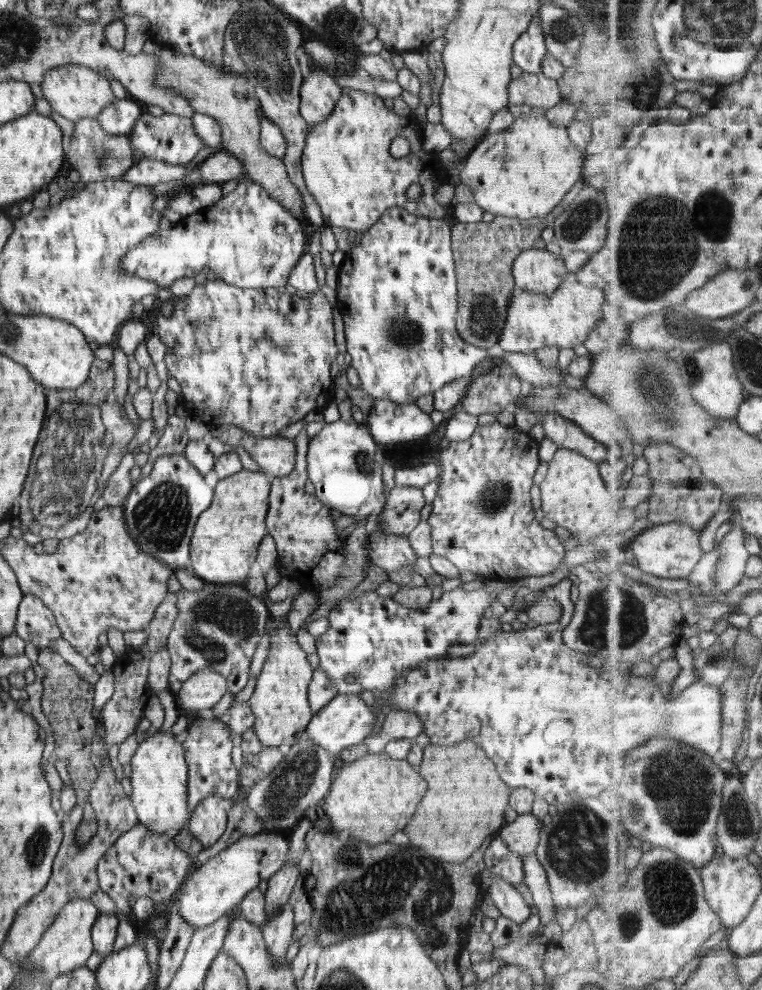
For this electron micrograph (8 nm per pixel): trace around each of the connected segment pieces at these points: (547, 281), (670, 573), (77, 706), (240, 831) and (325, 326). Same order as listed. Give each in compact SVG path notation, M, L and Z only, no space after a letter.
M536 248L524 250L512 268L516 289L532 293L554 292L568 273L561 255Z
M671 522L653 525L637 531L631 531L621 542L618 549L629 559L632 565L637 565L645 572L650 572L664 579L690 579L707 553L702 548L702 531L692 524Z
M53 650L39 652L38 666L44 670L45 674L42 679L41 707L53 728L55 738L54 757L67 761L70 780L77 796L77 804L83 808L83 819L75 832L76 841L79 845L86 845L98 829L96 815L89 800L90 789L98 778L98 771L94 768L90 756L90 745L97 730L97 723L92 716L95 685L86 683L80 677L78 671Z
M239 799L229 808L227 827L224 834L211 847L202 849L194 862L194 870L202 864L206 864L209 859L216 856L222 850L230 847L234 841L244 837L244 835L255 835L262 832L262 821L258 815L250 809L248 801Z
M214 279L206 281L204 284L196 284L190 294L183 297L174 298L174 311L170 317L157 316L156 326L158 326L158 334L160 340L169 347L172 352L166 354L164 361L168 369L170 378L174 378L182 388L183 404L190 414L198 416L204 424L212 426L218 425L234 425L244 431L254 435L255 437L276 437L281 436L281 430L290 424L303 420L303 418L315 409L323 409L335 397L337 391L330 376L332 372L332 362L339 353L334 341L334 320L332 319L332 309L335 303L329 301L325 297L325 293L319 288L311 293L308 299L292 298L290 294L282 294L277 288L240 288L224 282L222 279Z

